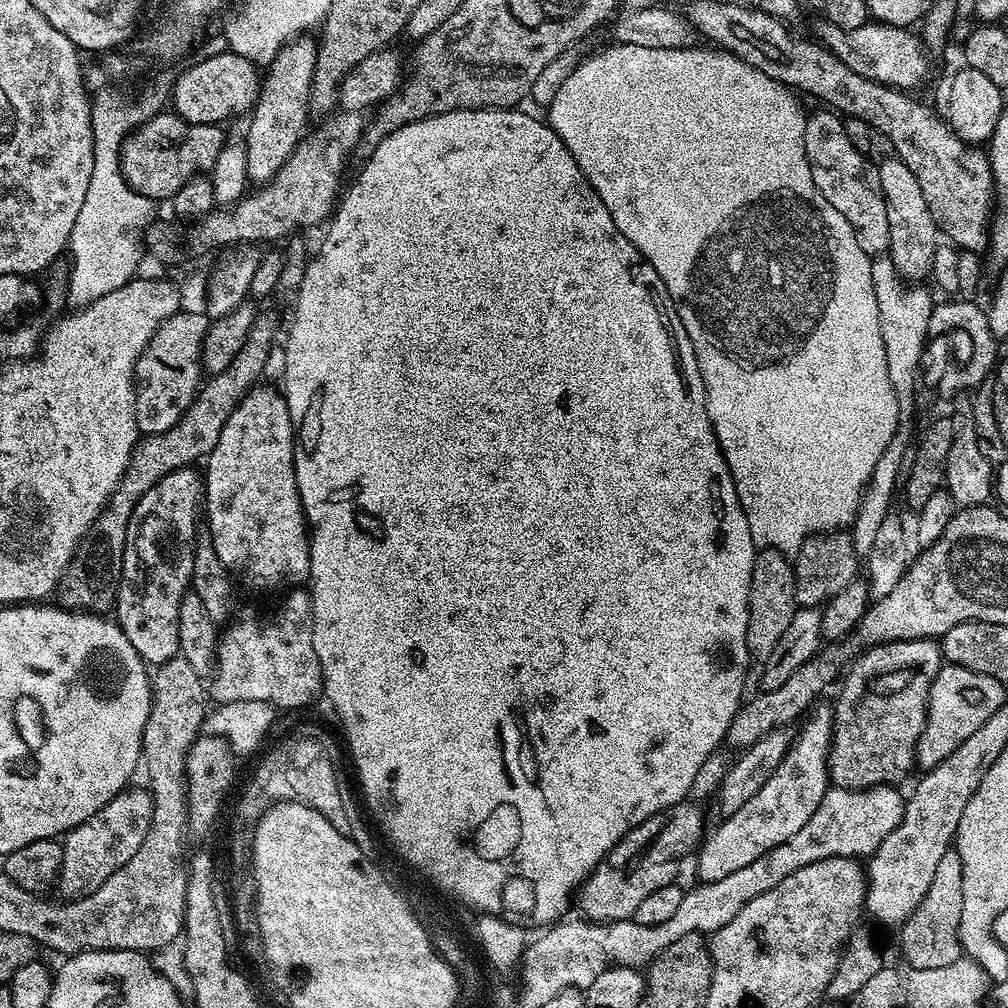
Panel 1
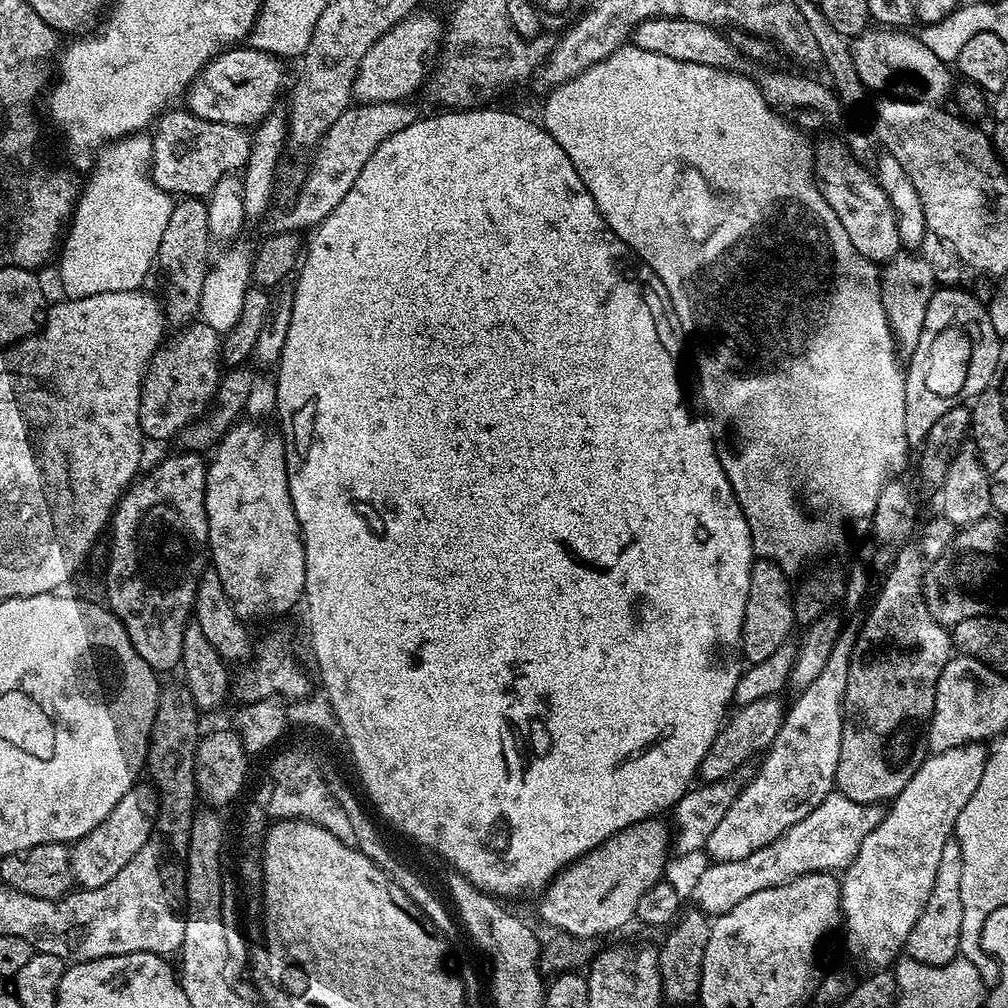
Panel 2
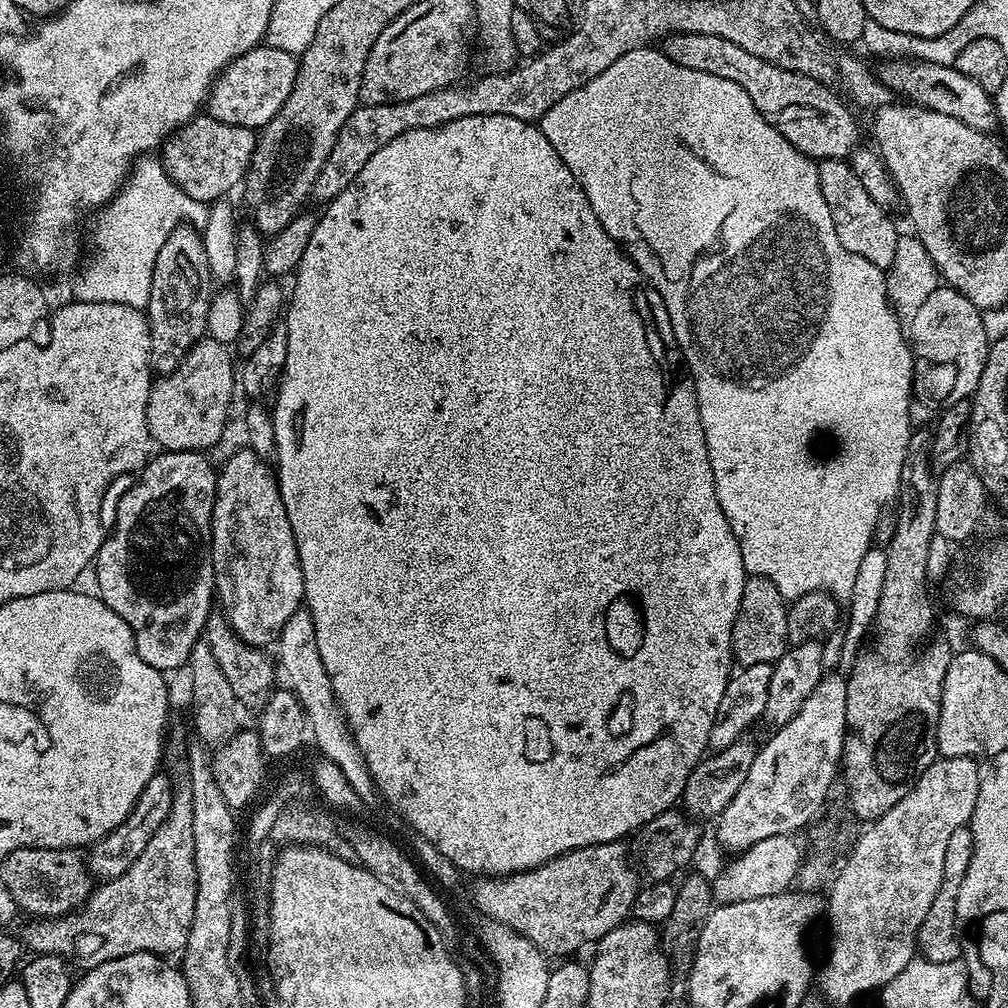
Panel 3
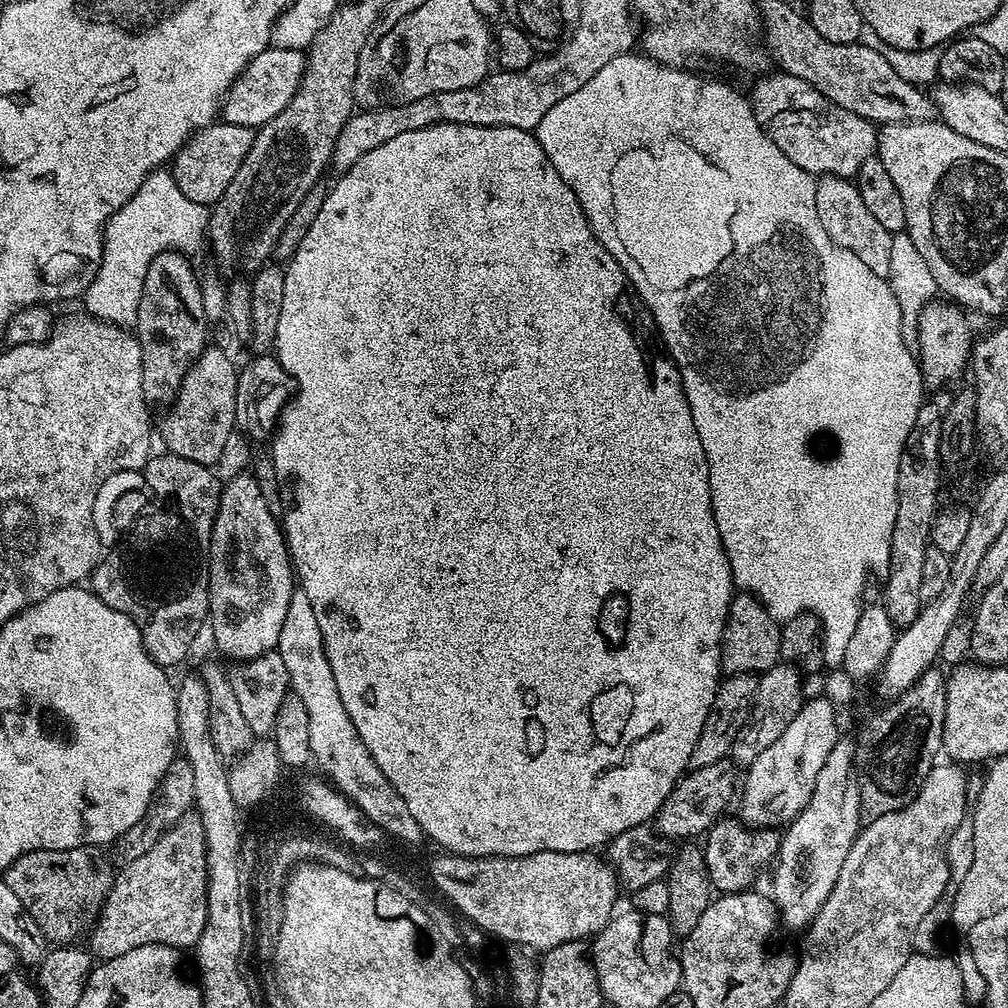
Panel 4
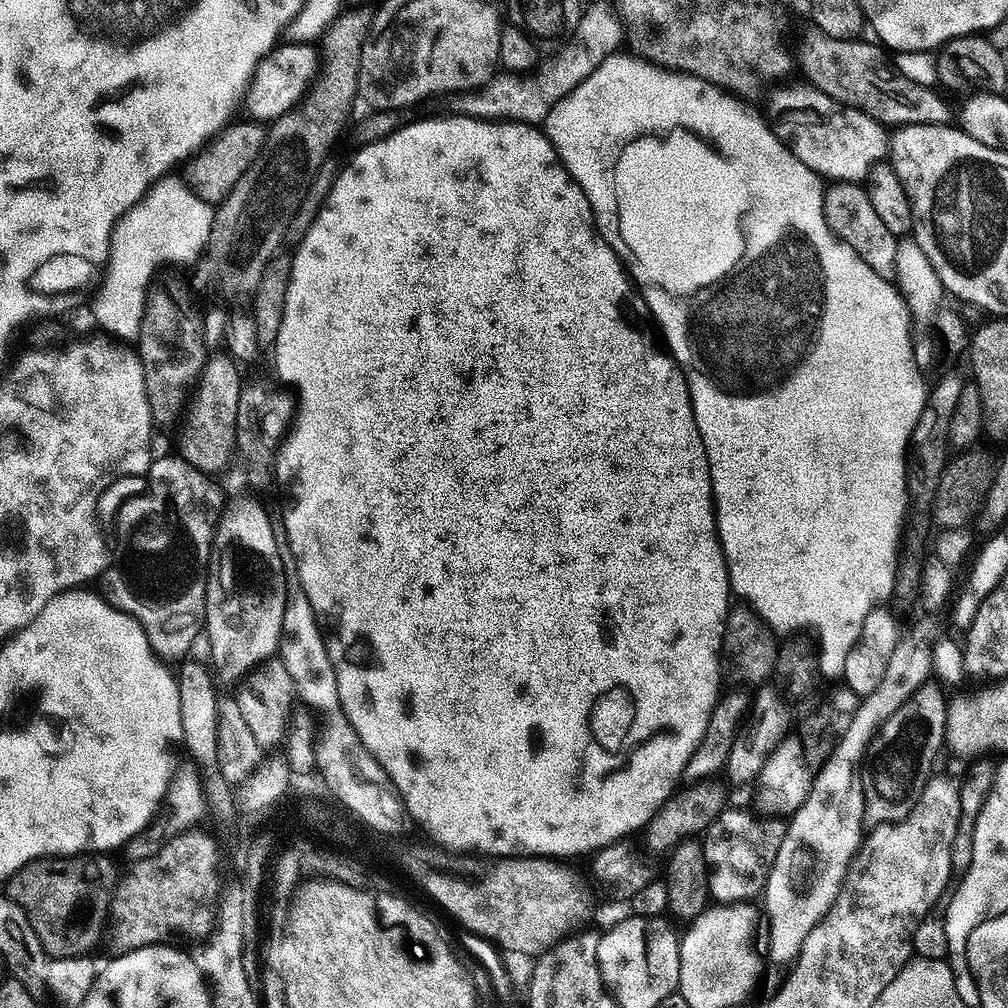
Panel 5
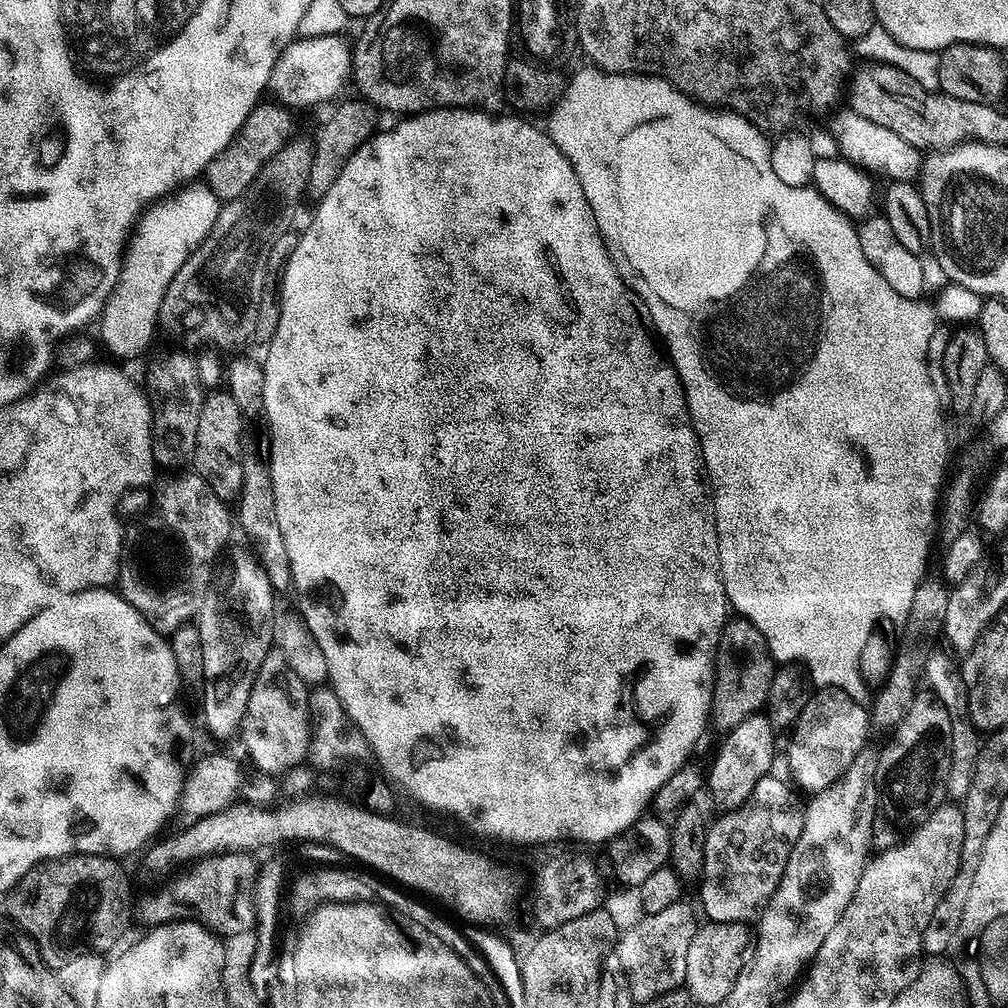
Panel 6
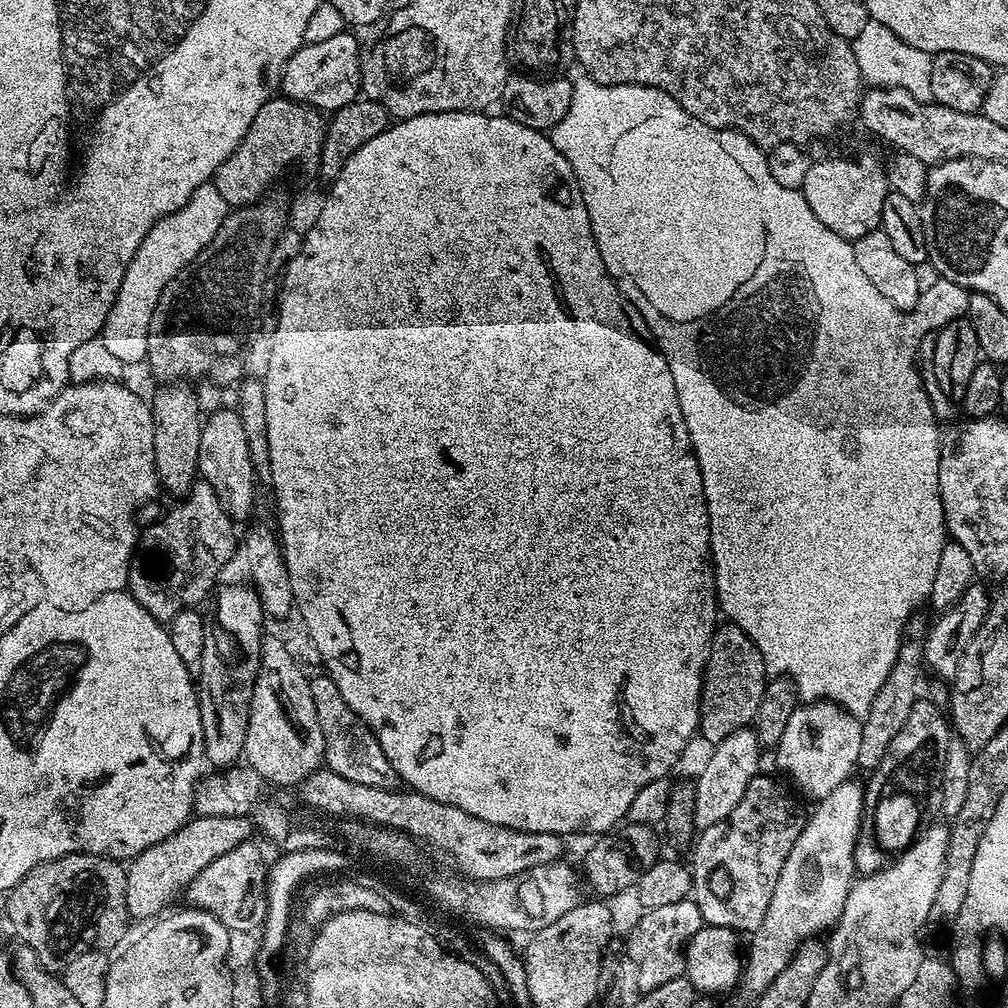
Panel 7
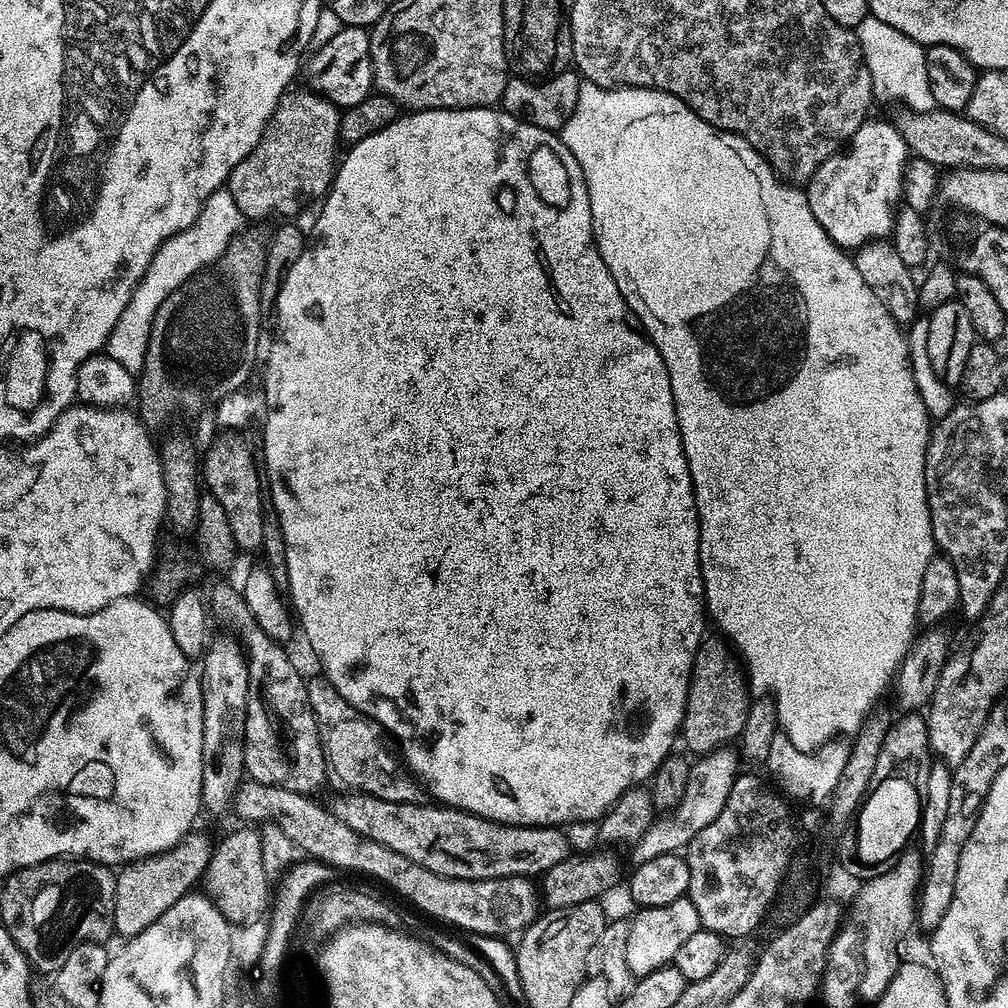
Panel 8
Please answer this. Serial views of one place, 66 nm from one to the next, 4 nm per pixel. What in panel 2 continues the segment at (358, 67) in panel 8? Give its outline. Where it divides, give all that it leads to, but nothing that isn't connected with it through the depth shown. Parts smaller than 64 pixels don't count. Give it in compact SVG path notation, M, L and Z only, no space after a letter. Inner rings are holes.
M233 46L220 55L215 56L203 70L197 74L196 80L189 86L186 93L187 111L193 112L198 118L206 118L206 122L222 122L233 124L236 128L256 126L266 119L277 107L276 99L280 96L280 87L284 84L284 68L281 57L272 56L251 46Z

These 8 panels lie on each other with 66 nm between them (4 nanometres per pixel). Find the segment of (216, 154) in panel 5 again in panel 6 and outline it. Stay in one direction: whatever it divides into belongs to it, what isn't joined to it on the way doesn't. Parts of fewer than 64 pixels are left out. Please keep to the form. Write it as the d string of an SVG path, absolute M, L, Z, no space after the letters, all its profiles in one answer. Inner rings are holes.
M261 102L246 118L236 137L226 146L226 150L219 152L204 169L202 176L208 189L218 197L221 202L238 198L254 182L254 178L266 166L266 162L278 150L287 144L292 132L293 113L289 109L275 102Z

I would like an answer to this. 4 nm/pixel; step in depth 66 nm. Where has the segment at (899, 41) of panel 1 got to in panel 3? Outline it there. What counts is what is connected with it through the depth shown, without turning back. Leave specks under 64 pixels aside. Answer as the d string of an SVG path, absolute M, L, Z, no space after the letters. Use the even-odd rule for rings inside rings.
M888 58L881 64L884 65L878 68L880 81L894 94L904 95L901 97L921 108L929 108L938 114L950 114L950 118L958 118L958 122L966 122L966 126L979 132L991 133L992 127L997 127L995 99L982 90L974 78L966 78L966 74L953 65L907 58Z

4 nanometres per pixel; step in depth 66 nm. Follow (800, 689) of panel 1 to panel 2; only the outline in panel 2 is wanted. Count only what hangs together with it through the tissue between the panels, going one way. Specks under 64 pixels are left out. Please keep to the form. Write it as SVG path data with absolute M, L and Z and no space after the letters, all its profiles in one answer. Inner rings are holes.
M779 695L760 698L758 702L741 705L725 719L720 732L714 738L710 750L706 750L706 758L700 763L699 779L704 782L724 780L734 776L740 769L751 765L752 759L768 751L775 740L779 728L783 726L786 704L780 701Z

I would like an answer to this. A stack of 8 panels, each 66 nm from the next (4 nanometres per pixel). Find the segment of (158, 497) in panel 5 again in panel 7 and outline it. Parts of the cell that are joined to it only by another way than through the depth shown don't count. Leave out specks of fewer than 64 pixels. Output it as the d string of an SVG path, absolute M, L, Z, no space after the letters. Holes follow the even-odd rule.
M197 479L175 503L177 504L168 512L165 524L152 524L145 532L143 529L139 533L138 547L132 557L132 565L128 568L127 591L155 620L161 622L171 622L180 611L195 609L200 603L203 605L217 587L216 579L219 578L220 571L231 562L232 555L236 552L236 532L232 529L234 521L222 502L218 502L218 494L214 494L206 481Z

